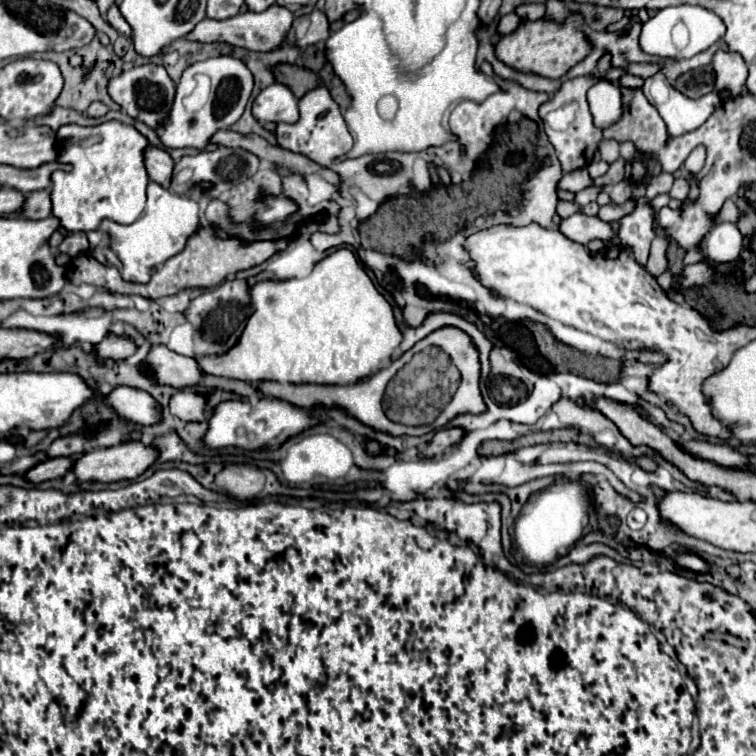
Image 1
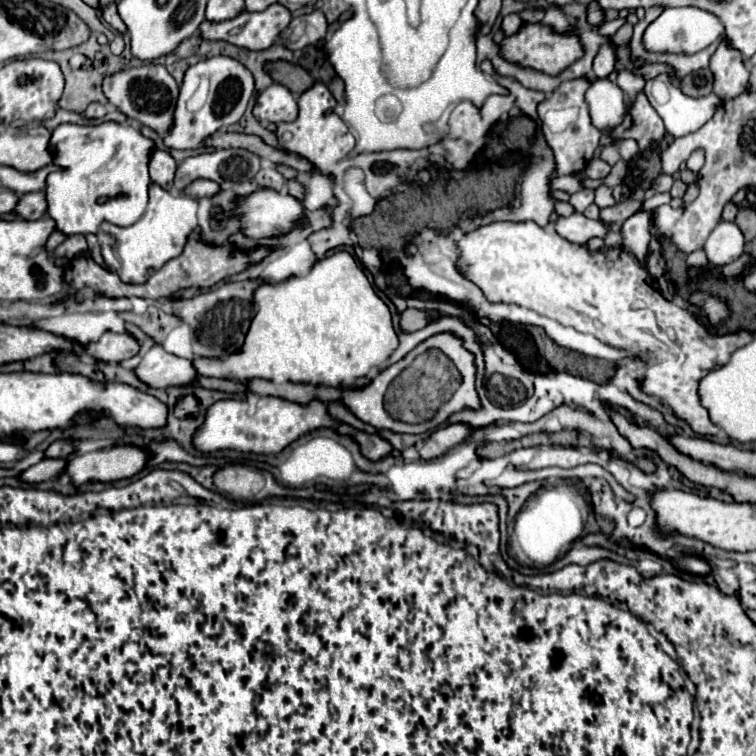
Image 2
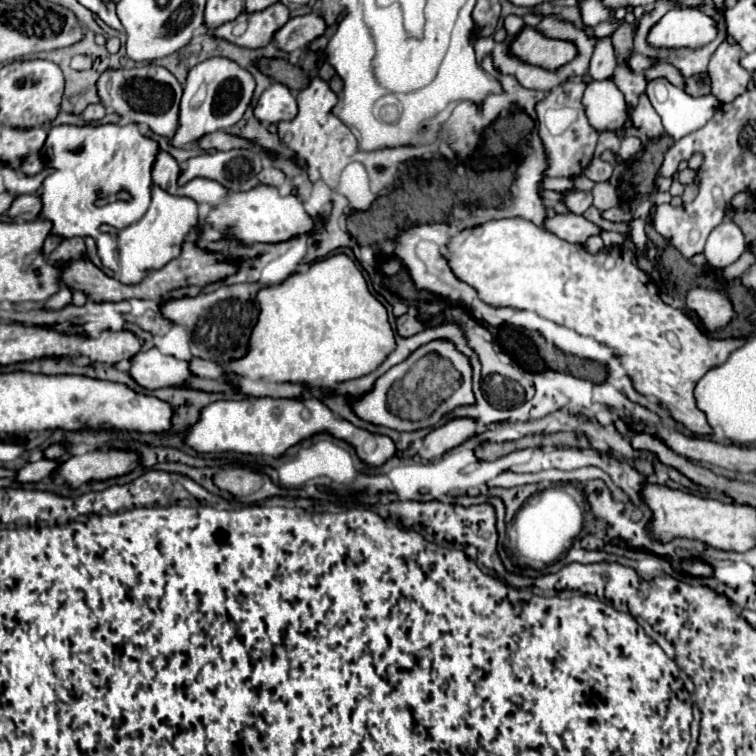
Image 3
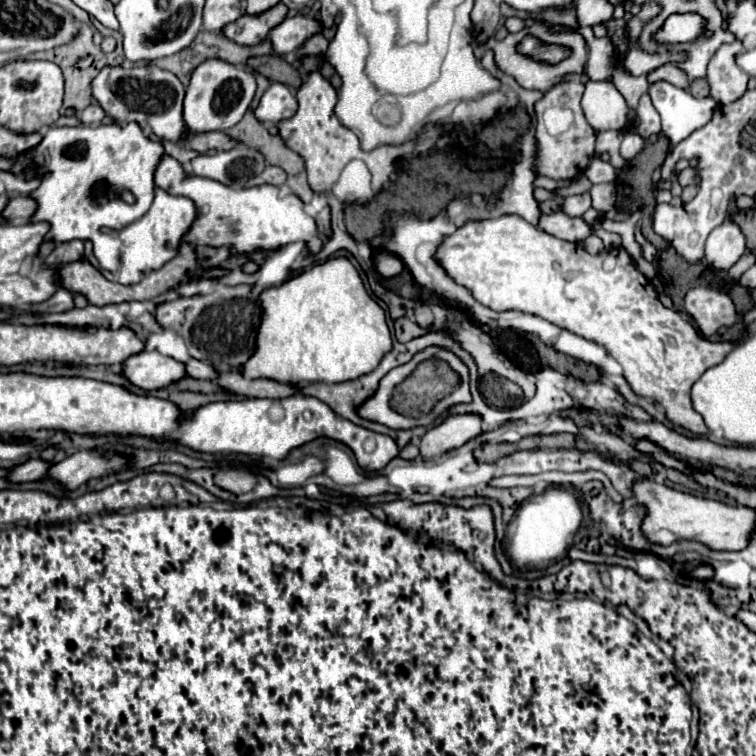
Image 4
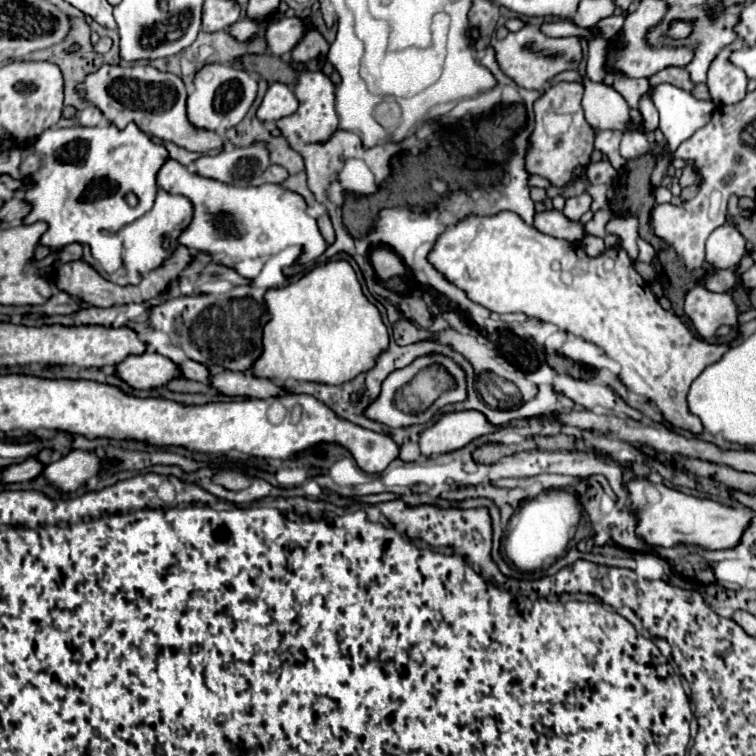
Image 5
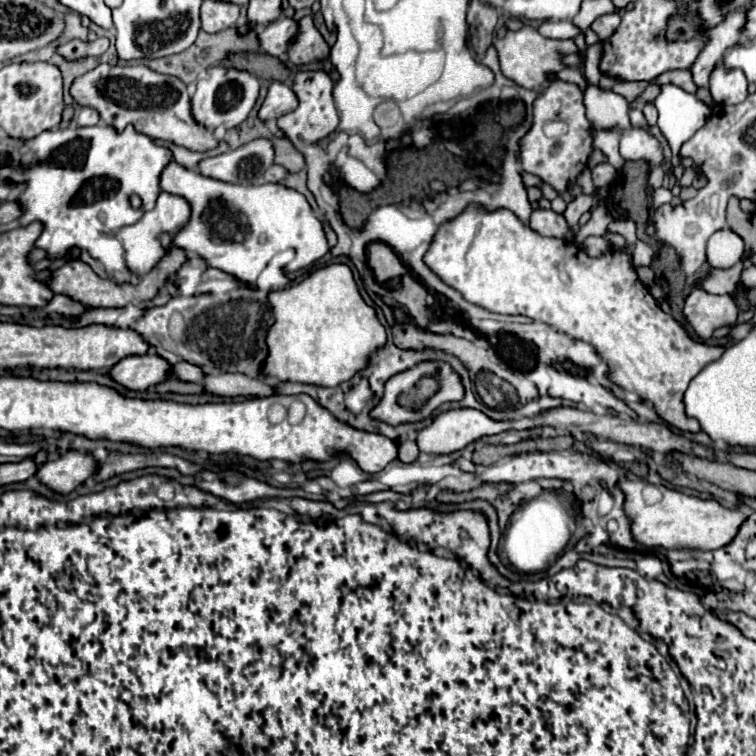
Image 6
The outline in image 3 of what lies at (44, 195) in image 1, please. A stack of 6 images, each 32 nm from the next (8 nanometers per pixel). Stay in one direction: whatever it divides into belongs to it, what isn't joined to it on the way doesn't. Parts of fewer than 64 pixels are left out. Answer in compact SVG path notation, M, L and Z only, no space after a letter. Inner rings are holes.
M36 194L16 196L6 214L16 222L32 222L40 214L40 198Z

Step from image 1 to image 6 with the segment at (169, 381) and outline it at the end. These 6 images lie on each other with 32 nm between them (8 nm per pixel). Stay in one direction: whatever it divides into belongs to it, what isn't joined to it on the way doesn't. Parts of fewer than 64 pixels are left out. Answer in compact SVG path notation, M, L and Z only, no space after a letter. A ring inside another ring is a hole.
M144 354L144 356L126 356L124 360L116 362L108 376L118 382L120 386L128 390L148 390L150 386L166 380L164 372L168 372L170 364L156 356L156 354Z

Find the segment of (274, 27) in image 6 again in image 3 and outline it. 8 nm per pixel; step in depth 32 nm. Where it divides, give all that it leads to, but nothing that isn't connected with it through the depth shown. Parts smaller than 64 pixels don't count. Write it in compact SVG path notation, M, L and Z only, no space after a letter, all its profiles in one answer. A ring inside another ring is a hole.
M306 14L290 18L282 28L274 32L274 42L278 50L282 52L294 52L302 50L306 44L310 44L314 38L324 34L324 20L320 14Z

